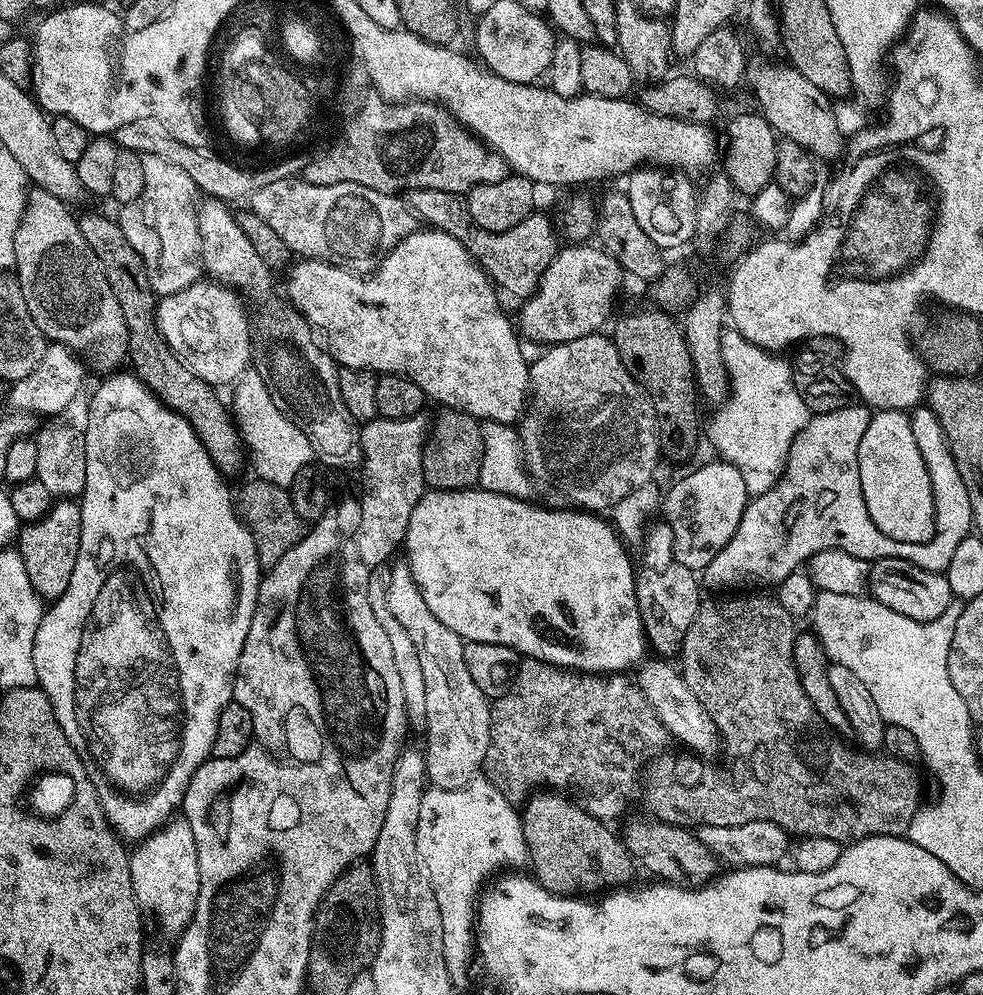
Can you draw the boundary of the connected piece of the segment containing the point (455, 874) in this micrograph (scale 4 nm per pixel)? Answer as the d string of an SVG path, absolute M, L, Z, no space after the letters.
M487 778L474 779L467 788L442 790L429 787L424 793L416 830L417 854L421 864L429 872L430 882L437 896L438 910L448 912L448 916L456 916L456 928L464 928L464 916L468 916L468 909L472 907L468 902L468 896L476 898L482 885L493 873L505 866L528 864L528 847L520 826L521 813L512 808L515 808L513 801L506 799Z

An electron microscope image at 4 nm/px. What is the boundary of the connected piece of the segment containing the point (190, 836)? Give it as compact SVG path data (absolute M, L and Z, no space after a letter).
M172 818L137 844L140 845L136 849L133 847L128 857L130 882L136 895L136 903L147 915L149 912L160 920L166 931L179 934L192 920L194 906L198 902L200 871L194 830L190 830L188 820Z

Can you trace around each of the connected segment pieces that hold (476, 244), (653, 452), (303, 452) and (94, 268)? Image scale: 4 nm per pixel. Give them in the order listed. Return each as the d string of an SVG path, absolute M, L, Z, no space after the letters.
M409 188L402 201L417 221L458 238L458 242L462 242L465 250L473 256L501 293L509 292L512 296L520 296L519 298L531 296L540 284L542 274L556 257L557 231L554 232L551 222L539 214L526 217L518 222L518 226L510 226L510 230L487 232L473 222L467 203L455 192Z
M592 332L588 336L574 338L574 342L562 342L561 344L545 347L543 351L544 353L537 360L533 359L531 361L528 370L530 409L523 417L522 423L518 428L520 444L524 448L524 462L538 478L550 482L550 486L558 486L558 490L562 490L562 494L566 494L573 505L579 506L581 509L593 514L607 513L618 502L621 502L622 498L626 498L627 495L630 495L630 493L638 490L645 484L653 483L654 476L652 475L656 472L656 459L662 456L660 436L656 429L654 406L648 399L647 392L636 381L636 377L626 370L626 366L622 366L622 358L618 358L618 350L612 345L611 339L607 335L600 332Z
M248 367L236 379L231 392L236 427L240 430L240 439L247 455L248 452L252 455L252 464L256 467L255 475L266 482L288 488L294 482L295 475L313 463L312 447L306 434L302 434L302 430L298 430L298 426L294 426L290 418L286 418L283 410L275 406L266 380L255 367Z
M35 186L27 189L24 213L14 234L14 272L36 325L49 341L72 346L72 332L84 332L100 316L100 308L114 299L114 290L110 290L102 262L82 238L79 219L68 207L46 190Z

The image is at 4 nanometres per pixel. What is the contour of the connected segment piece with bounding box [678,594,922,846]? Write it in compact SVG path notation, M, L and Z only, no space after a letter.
M728 594L725 600L705 599L700 605L698 614L694 614L694 622L690 622L690 630L686 630L684 641L678 649L678 667L686 686L694 690L694 698L702 702L702 706L714 718L714 722L720 731L720 739L732 740L732 748L727 752L736 752L740 756L740 772L748 776L748 800L756 804L756 817L772 816L772 822L779 828L791 834L793 837L817 836L818 838L834 838L840 845L855 844L857 840L865 840L868 836L904 836L907 833L914 814L920 809L922 797L920 797L920 772L907 759L887 754L869 754L864 750L850 752L843 748L834 735L828 723L810 706L810 698L806 698L806 690L802 690L802 682L798 682L798 670L794 666L794 642L798 635L797 621L786 610L782 610L779 600L768 596L736 596L740 594Z

